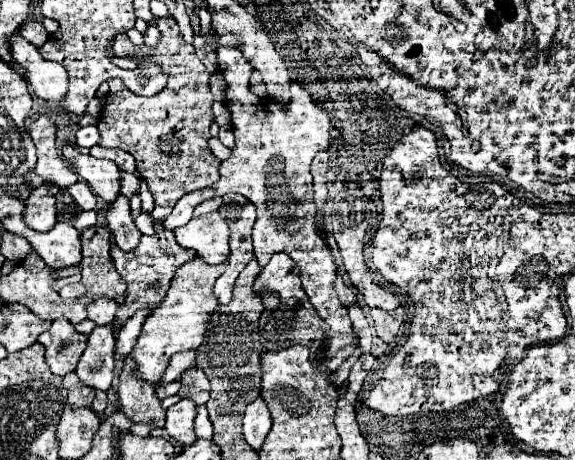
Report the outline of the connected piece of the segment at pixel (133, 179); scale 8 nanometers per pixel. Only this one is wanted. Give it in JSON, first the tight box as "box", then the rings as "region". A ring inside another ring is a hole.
{"box":[120,172,139,198],"region":[[[121,172],[121,191],[120,193],[128,198],[139,192],[139,180],[135,174]]]}

